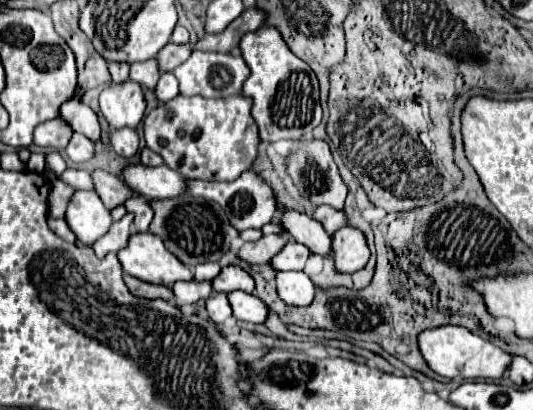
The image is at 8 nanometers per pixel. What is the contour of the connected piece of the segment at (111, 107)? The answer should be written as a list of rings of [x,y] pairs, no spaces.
[[[133,80],[109,84],[101,92],[99,102],[103,116],[113,128],[123,128],[123,126],[135,128],[141,122],[147,106],[141,86]]]

